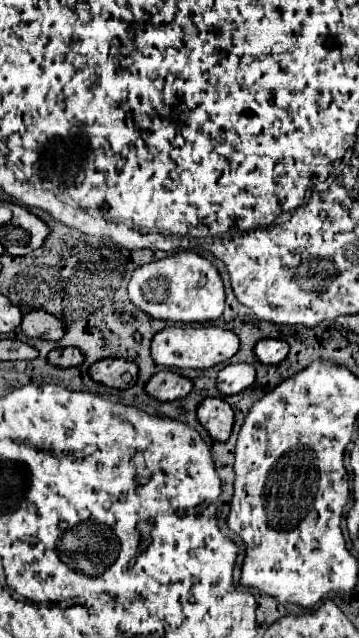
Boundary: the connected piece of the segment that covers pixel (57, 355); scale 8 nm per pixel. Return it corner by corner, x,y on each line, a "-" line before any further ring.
66,347
66,349
54,349
48,353
48,363
54,365
54,367
62,367
62,369
68,369
68,367
78,367
80,363
84,361
80,349
76,347

